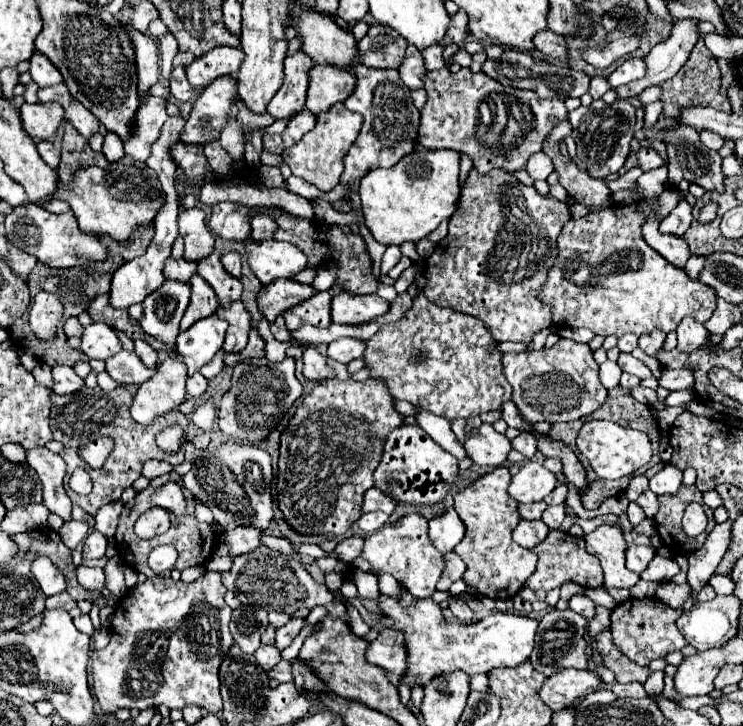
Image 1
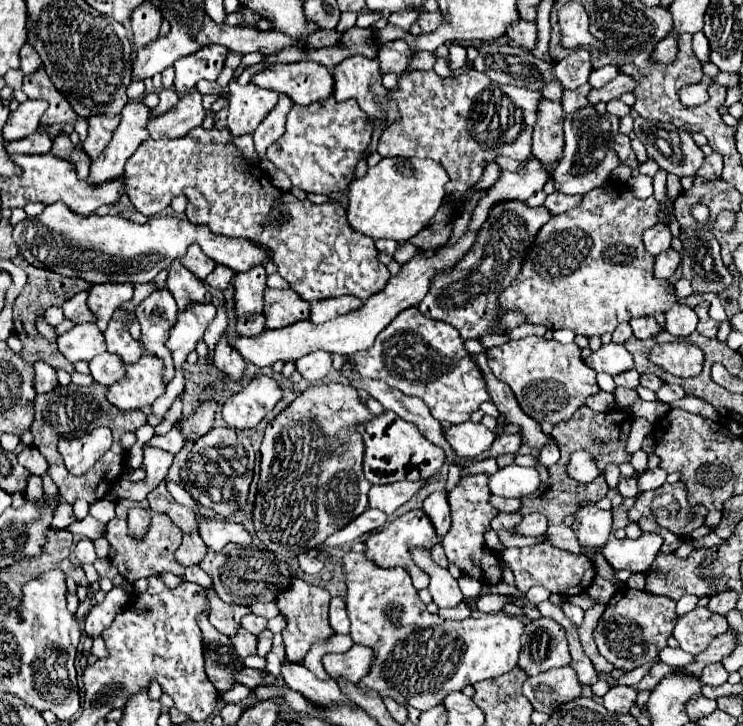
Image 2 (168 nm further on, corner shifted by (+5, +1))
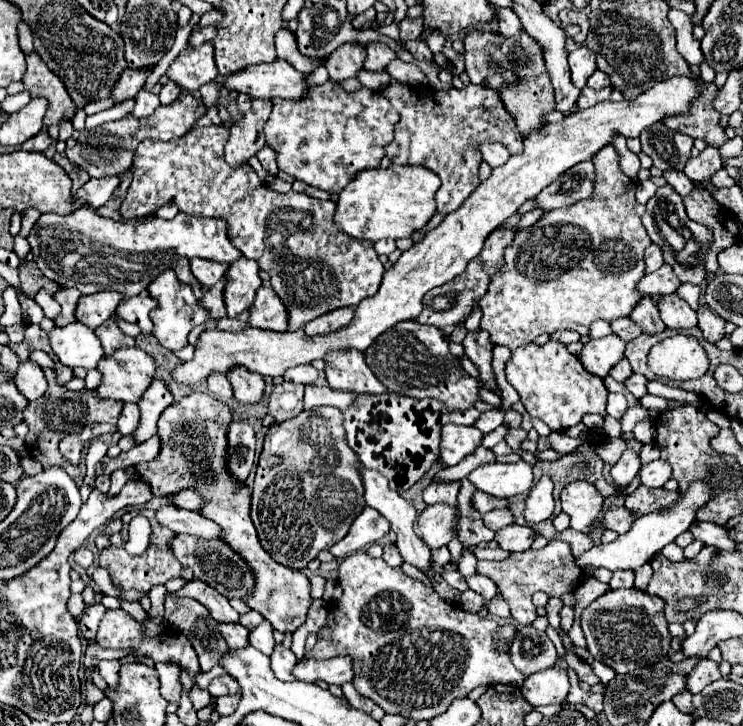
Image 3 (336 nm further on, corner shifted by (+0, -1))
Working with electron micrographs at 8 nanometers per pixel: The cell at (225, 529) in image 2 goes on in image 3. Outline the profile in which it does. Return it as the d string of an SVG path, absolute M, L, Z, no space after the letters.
M160 508L156 512L156 518L160 524L170 528L176 534L192 534L204 540L222 540L224 530L218 528L216 522L204 518L200 512L184 510L184 508Z

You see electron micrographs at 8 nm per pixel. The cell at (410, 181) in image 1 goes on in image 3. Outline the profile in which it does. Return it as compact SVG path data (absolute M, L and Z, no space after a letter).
M396 166L360 172L338 196L336 224L342 232L378 242L382 238L410 238L424 230L428 220L436 214L434 194L440 180L434 172L422 166Z

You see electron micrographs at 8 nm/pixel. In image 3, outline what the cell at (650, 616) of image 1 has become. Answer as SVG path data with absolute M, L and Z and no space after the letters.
M610 590L594 600L582 614L582 630L586 634L588 652L614 668L618 674L628 674L634 668L656 664L670 652L672 636L666 626L664 606L658 596L650 596L642 590Z

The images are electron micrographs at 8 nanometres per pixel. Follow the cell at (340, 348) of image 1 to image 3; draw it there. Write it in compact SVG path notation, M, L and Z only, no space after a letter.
M304 364L304 366L290 368L284 374L284 380L296 382L296 384L312 384L312 382L316 382L316 378L318 378L318 370L312 364Z

